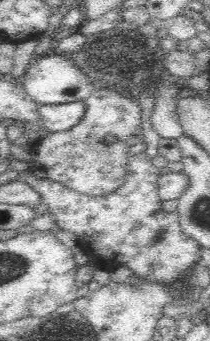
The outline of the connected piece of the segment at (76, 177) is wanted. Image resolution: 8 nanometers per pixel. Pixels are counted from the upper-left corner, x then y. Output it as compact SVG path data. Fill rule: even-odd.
M94 89L84 101L84 118L70 130L51 132L47 138L30 148L40 169L47 172L47 178L63 186L91 197L113 194L126 179L126 165L132 145L143 142L141 128L141 106L131 93L117 93L111 89ZM105 135L115 135L117 143L103 144Z

